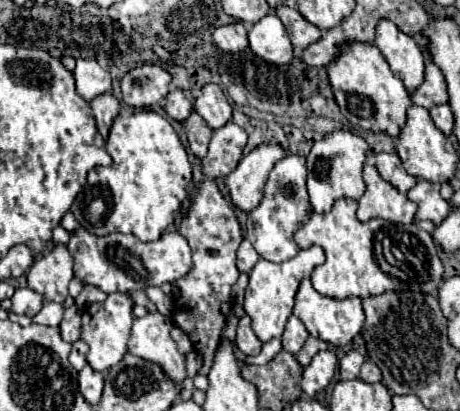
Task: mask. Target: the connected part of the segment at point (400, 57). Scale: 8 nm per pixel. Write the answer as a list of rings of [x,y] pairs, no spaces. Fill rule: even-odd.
[[[383,19],[377,25],[375,45],[387,59],[393,75],[399,77],[407,91],[413,95],[425,79],[425,59],[417,47],[417,41],[399,31],[395,23]]]

